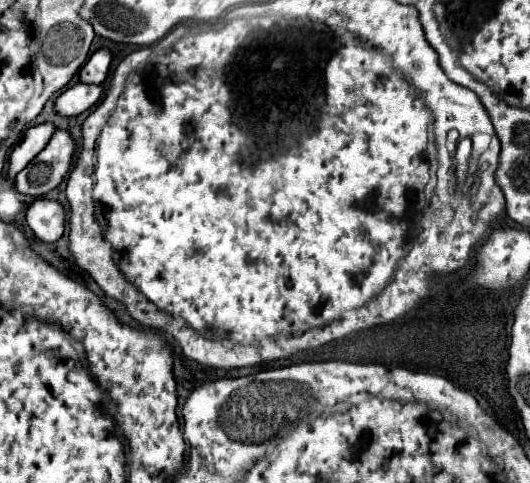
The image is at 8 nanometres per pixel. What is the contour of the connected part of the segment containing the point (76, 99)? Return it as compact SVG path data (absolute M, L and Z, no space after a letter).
M76 83L68 87L58 99L56 99L56 111L60 115L72 117L80 115L82 111L90 109L104 93L102 85L86 85L86 83Z

